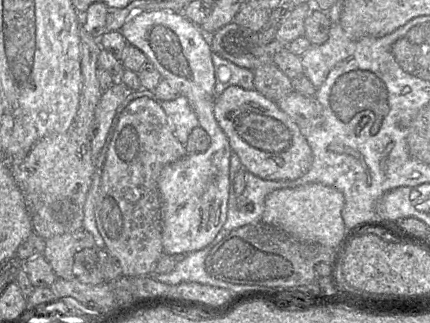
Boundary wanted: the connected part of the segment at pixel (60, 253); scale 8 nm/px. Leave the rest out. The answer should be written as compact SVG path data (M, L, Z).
M81 228L75 232L53 236L46 240L43 256L59 279L73 280L74 256L95 247L91 233Z

